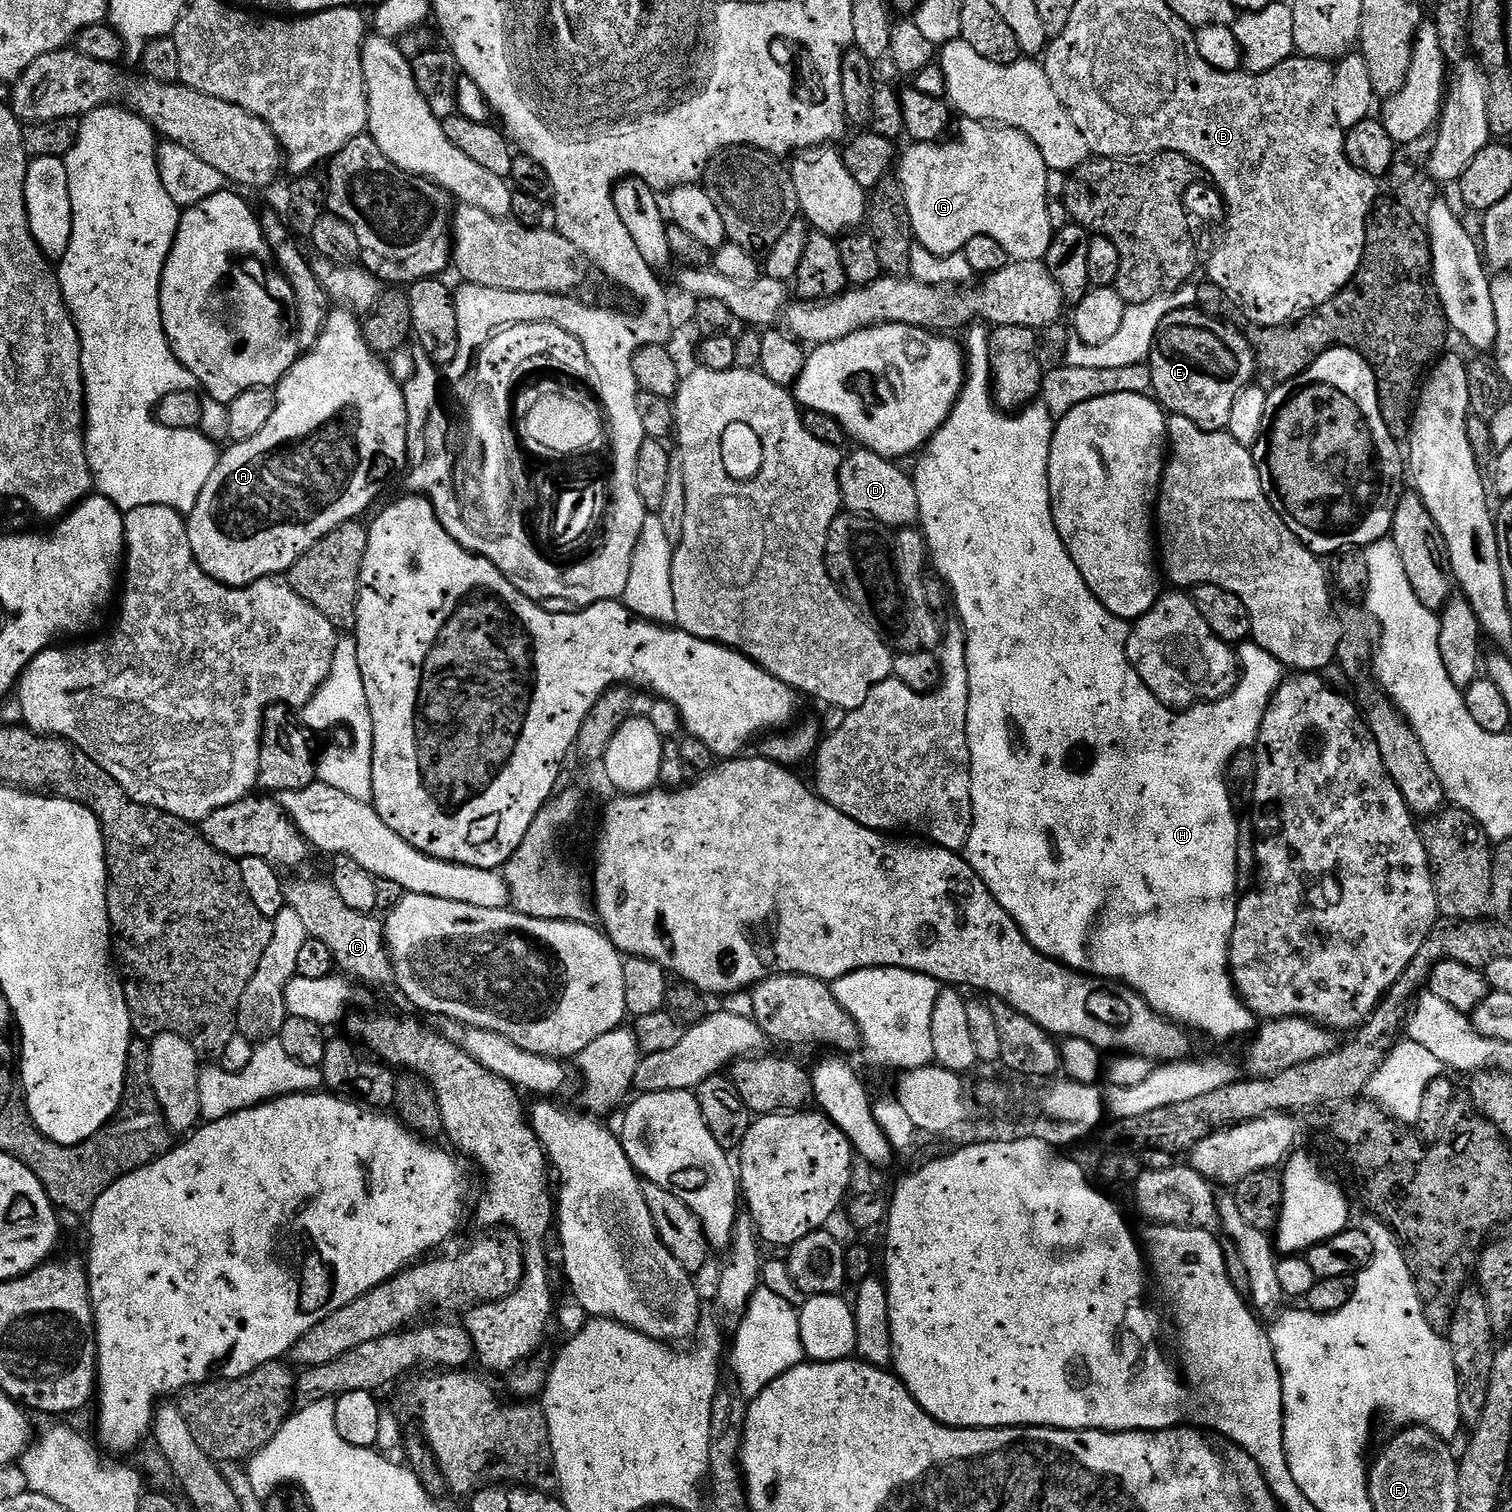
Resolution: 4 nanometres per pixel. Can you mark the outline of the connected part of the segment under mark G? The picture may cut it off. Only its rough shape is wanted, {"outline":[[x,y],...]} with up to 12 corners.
{"outline":[[961,119],[898,179],[935,256],[996,239],[1043,260],[1049,169],[1029,136]]}

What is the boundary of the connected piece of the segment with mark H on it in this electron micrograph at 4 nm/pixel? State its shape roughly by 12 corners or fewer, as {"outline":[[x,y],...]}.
{"outline":[[989,329],[914,471],[964,627],[966,859],[1037,952],[1216,1040],[1230,762],[1054,526]]}

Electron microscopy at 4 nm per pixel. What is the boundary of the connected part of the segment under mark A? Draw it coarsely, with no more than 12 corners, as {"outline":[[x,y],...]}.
{"outline":[[339,306],[186,516],[232,588],[407,465],[401,381]]}

